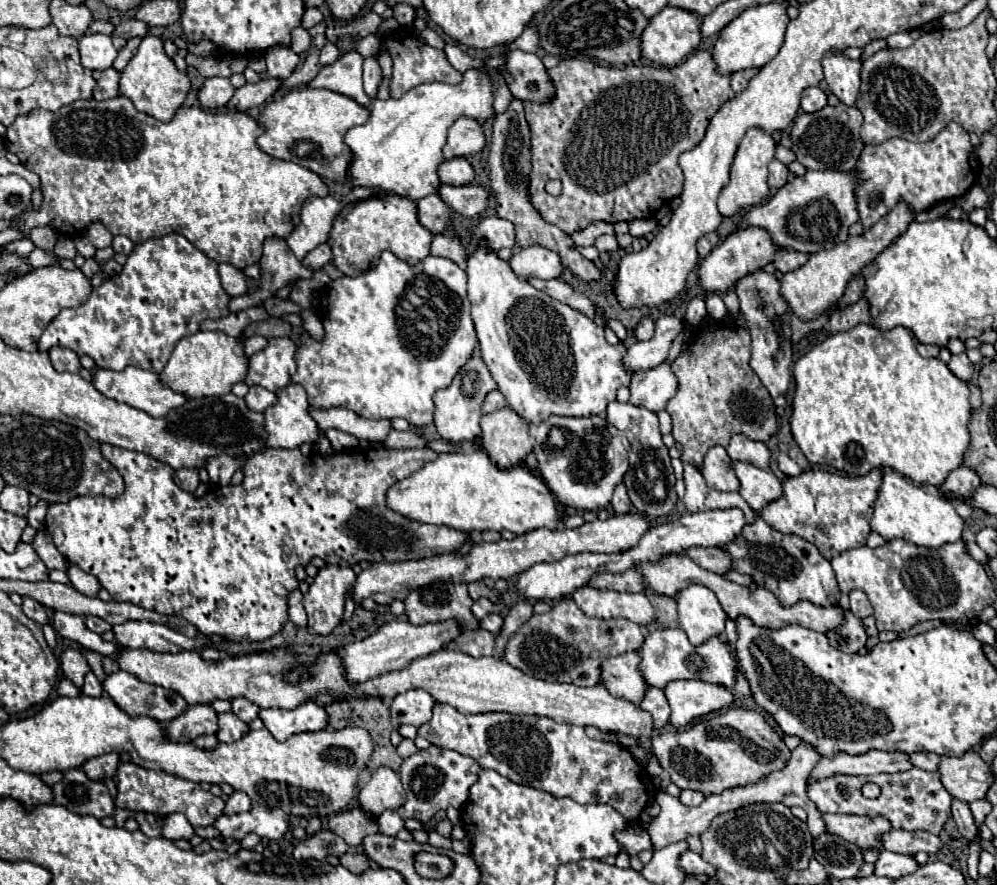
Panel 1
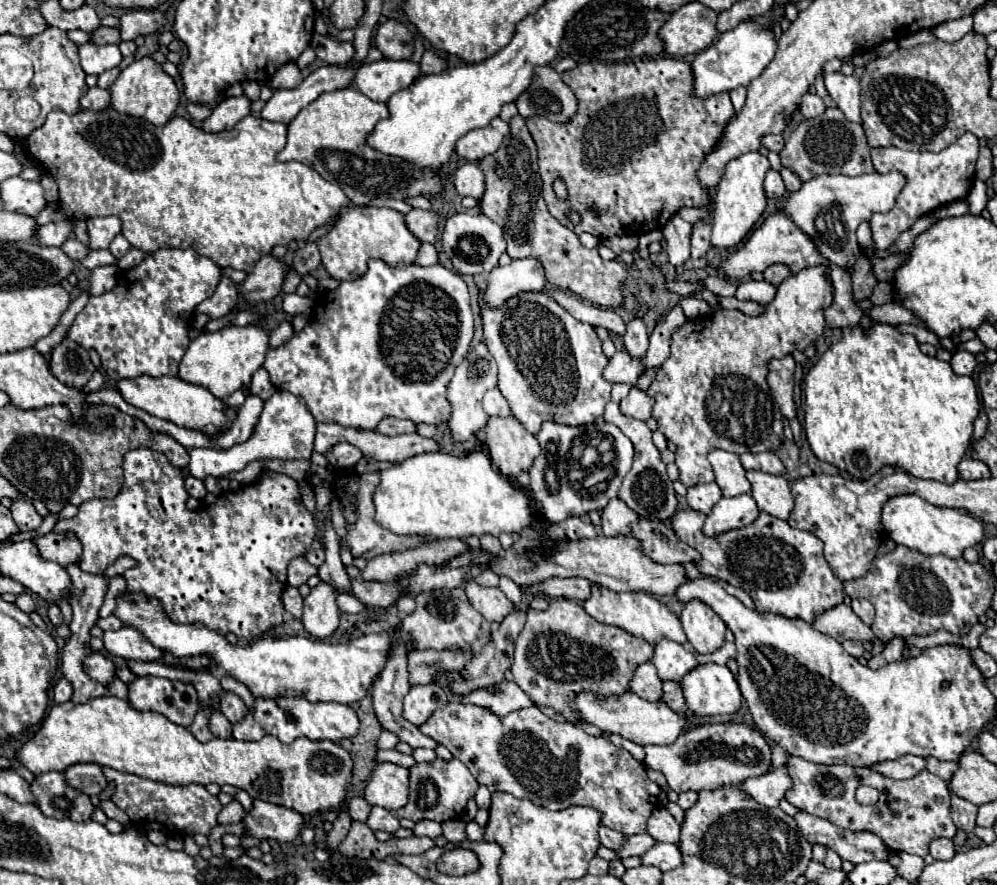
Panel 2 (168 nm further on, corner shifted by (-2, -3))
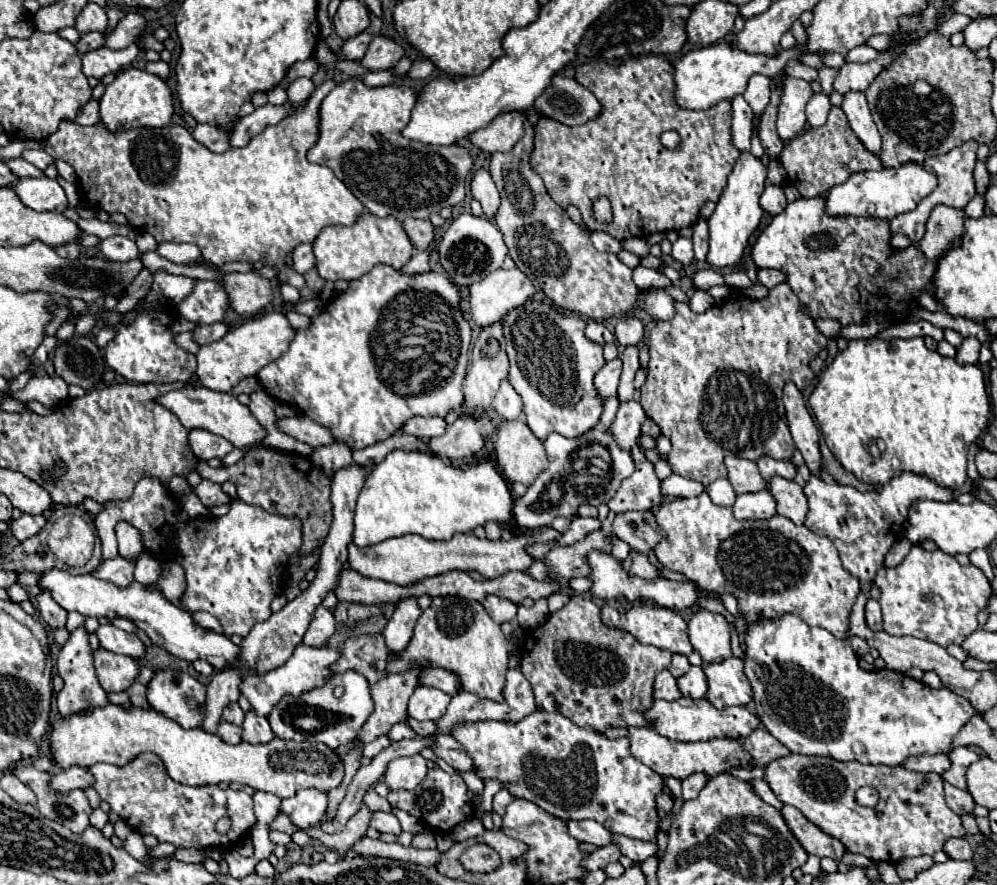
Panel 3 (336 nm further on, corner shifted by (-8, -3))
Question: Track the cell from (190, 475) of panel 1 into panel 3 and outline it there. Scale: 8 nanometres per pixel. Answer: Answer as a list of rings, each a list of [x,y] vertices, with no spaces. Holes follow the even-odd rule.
[[[203,479],[203,481],[193,489],[193,493],[199,495],[201,503],[203,503],[207,509],[231,501],[231,497],[223,493],[221,485],[217,485],[217,483],[213,483],[213,481],[207,481],[207,479]]]

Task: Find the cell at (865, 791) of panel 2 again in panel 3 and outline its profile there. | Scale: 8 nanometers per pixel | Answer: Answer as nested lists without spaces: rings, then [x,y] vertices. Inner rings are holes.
[[[861,787],[861,789],[855,793],[855,799],[857,799],[859,805],[875,807],[877,801],[879,801],[879,793],[877,793],[877,789],[873,789],[873,787]]]

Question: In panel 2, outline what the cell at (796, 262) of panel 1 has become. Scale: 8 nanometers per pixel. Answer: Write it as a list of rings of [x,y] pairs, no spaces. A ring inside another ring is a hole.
[[[781,263],[771,265],[771,267],[767,267],[767,269],[763,271],[763,277],[765,277],[765,281],[769,281],[771,285],[779,285],[785,277],[789,277],[789,267],[787,267],[787,265],[781,265]]]

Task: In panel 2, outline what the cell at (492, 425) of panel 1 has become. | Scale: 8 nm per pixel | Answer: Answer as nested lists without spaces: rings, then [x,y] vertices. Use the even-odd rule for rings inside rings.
[[[489,417],[485,425],[491,463],[509,479],[529,471],[539,443],[515,417]]]

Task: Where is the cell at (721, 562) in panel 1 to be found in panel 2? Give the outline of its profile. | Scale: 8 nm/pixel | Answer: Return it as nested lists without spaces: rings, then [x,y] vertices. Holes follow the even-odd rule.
[[[639,519],[635,521],[635,525],[631,525],[631,537],[639,541],[639,549],[643,549],[643,555],[651,557],[651,561],[661,565],[687,563],[699,559],[699,553],[687,543],[679,541],[675,531],[663,521]]]

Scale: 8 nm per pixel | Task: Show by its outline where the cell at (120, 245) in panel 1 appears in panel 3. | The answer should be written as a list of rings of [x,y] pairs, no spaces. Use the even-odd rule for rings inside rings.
[[[121,235],[103,239],[99,249],[101,249],[103,257],[109,261],[131,261],[131,259],[139,257],[135,241],[131,241],[129,237],[121,237]]]

